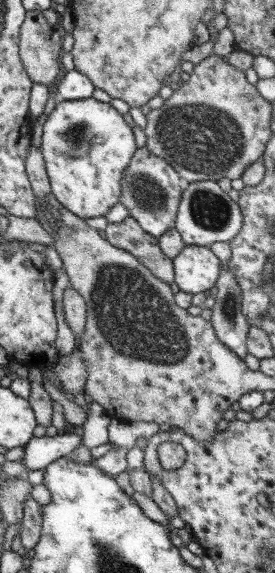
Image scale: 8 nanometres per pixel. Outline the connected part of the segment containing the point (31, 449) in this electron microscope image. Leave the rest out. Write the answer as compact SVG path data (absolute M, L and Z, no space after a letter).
M63 434L53 437L34 437L24 447L24 457L20 462L30 471L45 470L59 458L73 456L77 447L82 444L81 436L78 434Z

